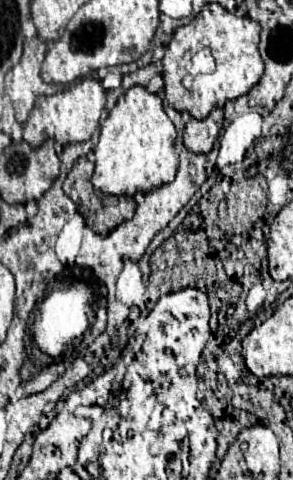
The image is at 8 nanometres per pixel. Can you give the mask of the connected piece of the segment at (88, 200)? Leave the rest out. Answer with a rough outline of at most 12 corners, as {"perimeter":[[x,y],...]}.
{"perimeter":[[82,156],[64,192],[98,234],[136,210],[132,196],[94,190],[92,162]]}

